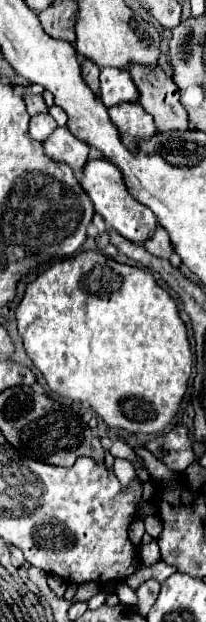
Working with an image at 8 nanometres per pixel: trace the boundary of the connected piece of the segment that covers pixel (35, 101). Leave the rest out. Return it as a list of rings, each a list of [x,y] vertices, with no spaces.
[[[25,96],[25,104],[27,104],[27,112],[31,116],[37,116],[37,114],[45,114],[47,112],[47,106],[43,102],[43,96]]]

